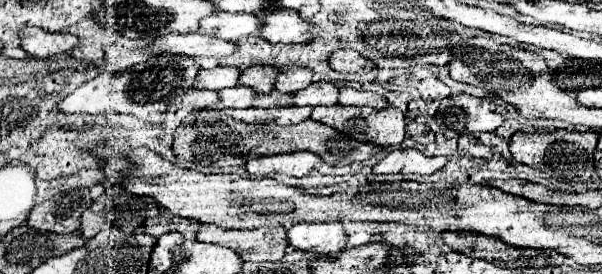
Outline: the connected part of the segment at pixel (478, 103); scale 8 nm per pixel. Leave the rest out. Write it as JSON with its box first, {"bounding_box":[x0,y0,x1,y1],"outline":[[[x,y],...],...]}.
{"bounding_box":[442,97,504,139],"outline":[[[472,97],[472,99],[466,99],[464,103],[466,103],[466,109],[470,109],[466,111],[466,119],[470,121],[470,127],[466,127],[466,131],[442,131],[444,137],[452,139],[466,133],[496,131],[504,123],[504,117],[490,109],[490,101],[486,97]]]}

